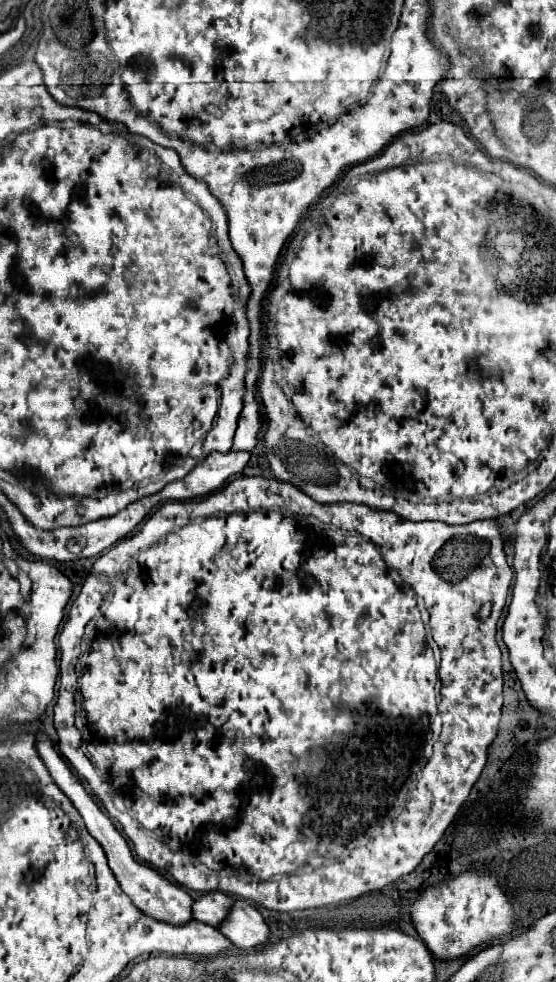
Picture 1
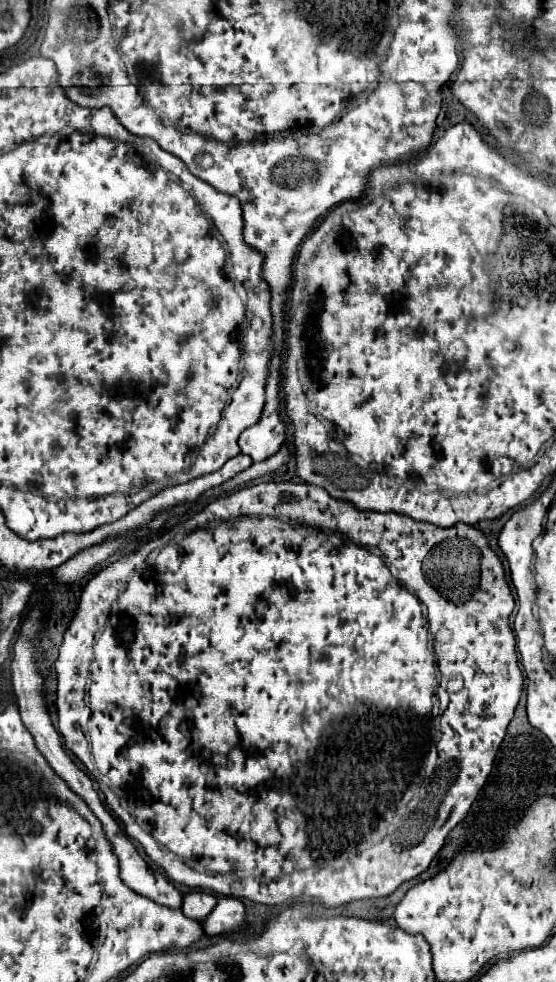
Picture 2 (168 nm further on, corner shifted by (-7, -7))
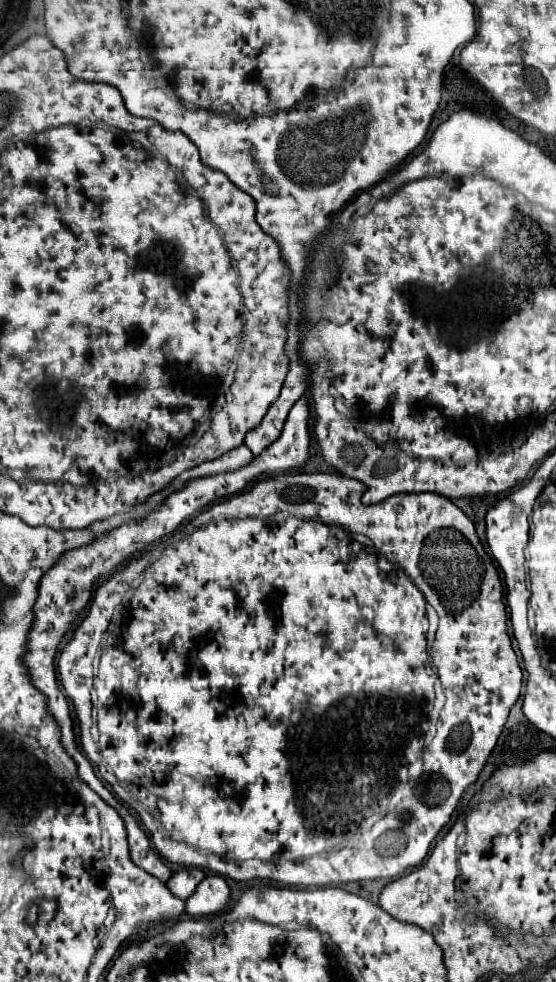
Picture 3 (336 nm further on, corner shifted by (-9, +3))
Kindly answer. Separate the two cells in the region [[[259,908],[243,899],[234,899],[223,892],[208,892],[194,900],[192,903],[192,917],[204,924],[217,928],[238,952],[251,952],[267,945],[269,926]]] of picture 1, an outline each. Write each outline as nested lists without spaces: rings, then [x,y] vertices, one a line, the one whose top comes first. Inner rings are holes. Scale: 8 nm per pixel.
[[[208,892],[192,903],[192,917],[204,924],[219,927],[232,907],[234,898],[223,892]]]
[[[234,899],[217,931],[221,932],[238,952],[251,952],[267,945],[269,926],[259,908],[243,899]]]

